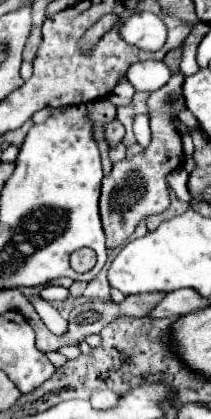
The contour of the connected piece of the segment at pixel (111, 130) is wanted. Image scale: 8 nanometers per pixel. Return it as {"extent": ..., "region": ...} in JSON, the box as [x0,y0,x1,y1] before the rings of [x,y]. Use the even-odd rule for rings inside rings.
{"extent":[105,121,125,147],"region":[[[111,121],[111,123],[105,125],[105,137],[107,137],[107,141],[109,141],[111,147],[115,147],[117,143],[121,143],[123,135],[125,135],[125,127],[119,121]]]}

